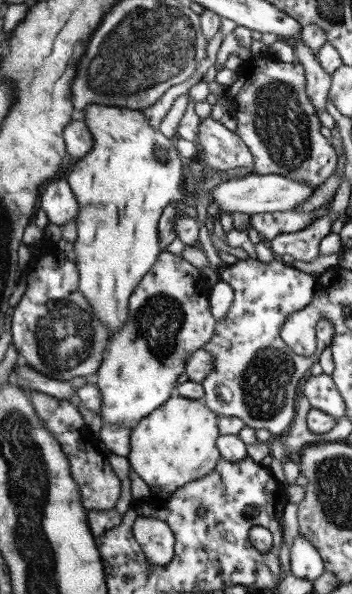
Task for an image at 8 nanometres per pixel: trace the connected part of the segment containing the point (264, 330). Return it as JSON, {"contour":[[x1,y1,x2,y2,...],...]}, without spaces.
{"contour":[[247,258,234,264,229,264,220,274,220,281,229,283,235,299,227,311,227,317,223,321,217,321,217,333,211,337,211,341,205,344,204,351,209,352,215,358,213,373,207,375,202,381,204,387,203,402,213,410,213,413,225,417,239,418,245,426,252,429,267,429,271,434,283,435,291,429,296,415,296,397,299,381,314,363,318,362,319,355,330,347,335,337,335,326,321,318,316,324,317,344,313,355,303,357,293,353,290,347,281,339,281,327,285,321,296,311,304,309,313,299,316,280,312,274,307,274,295,266,285,262,272,260,263,262,258,258]]}

